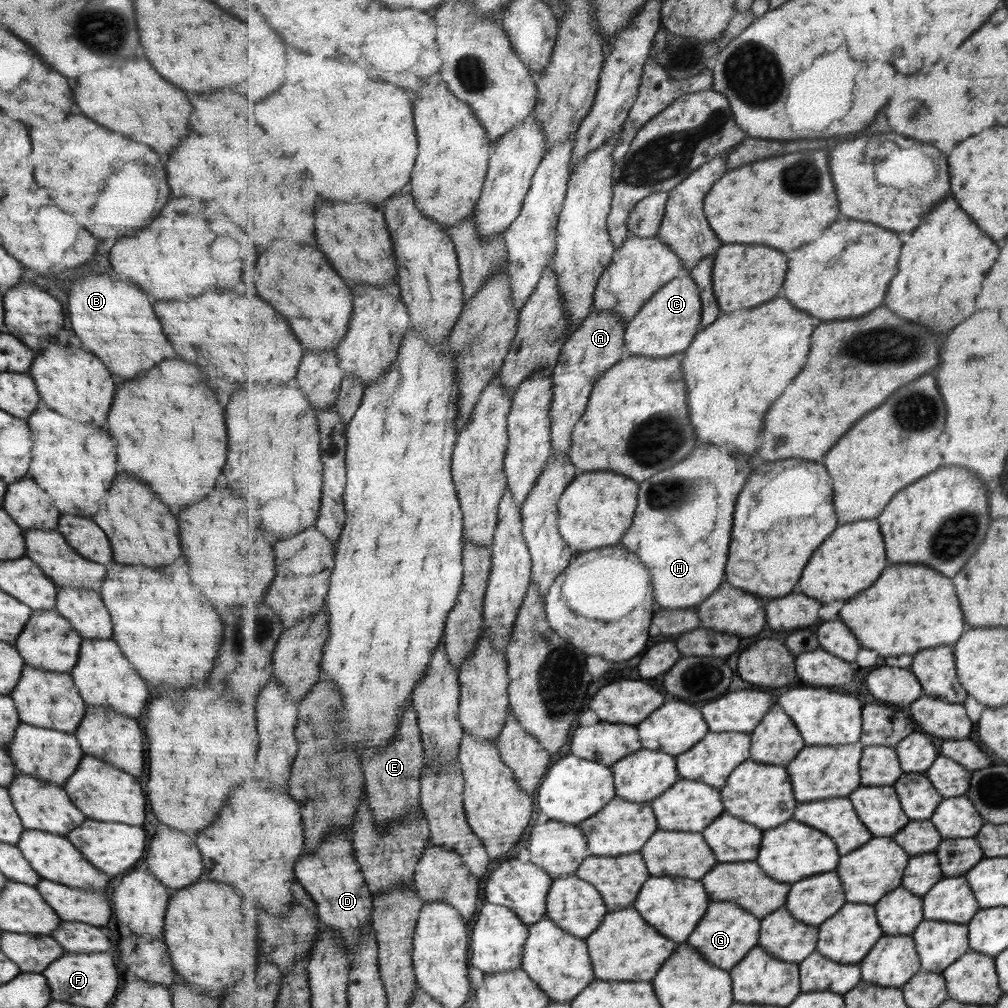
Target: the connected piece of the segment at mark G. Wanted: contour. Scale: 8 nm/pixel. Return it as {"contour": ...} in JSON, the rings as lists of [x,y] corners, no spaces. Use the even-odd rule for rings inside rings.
{"contour":[[[713,902],[687,942],[698,948],[709,962],[730,971],[758,946],[761,930],[762,920],[750,914],[746,909],[743,910],[731,902]]]}

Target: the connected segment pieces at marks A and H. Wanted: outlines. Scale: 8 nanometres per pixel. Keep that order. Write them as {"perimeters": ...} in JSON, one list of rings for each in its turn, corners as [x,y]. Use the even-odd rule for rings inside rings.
{"perimeters":[[[[592,306],[590,315],[582,322],[582,326],[570,335],[564,344],[562,355],[553,373],[554,391],[551,403],[551,440],[554,454],[567,454],[574,446],[573,432],[581,416],[587,410],[594,386],[599,378],[605,376],[607,370],[614,367],[621,359],[628,355],[626,348],[627,322],[620,314],[610,310],[596,310]]],[[[701,444],[691,452],[689,458],[676,464],[675,468],[659,472],[651,480],[641,484],[639,512],[635,514],[635,524],[631,526],[631,532],[627,532],[627,536],[623,538],[623,546],[643,558],[645,566],[653,576],[655,598],[661,606],[667,606],[667,608],[697,606],[723,584],[725,568],[729,562],[727,556],[731,546],[733,514],[735,514],[739,492],[743,490],[743,484],[747,484],[747,478],[751,476],[751,472],[753,472],[751,456],[743,452],[725,454],[719,446]],[[703,480],[711,480],[715,482],[715,488],[719,488],[717,526],[707,540],[699,540],[693,548],[687,548],[685,539],[677,534],[676,528],[669,526],[669,522],[671,522],[671,514],[677,508],[691,501],[691,497],[695,496],[695,488],[699,488],[699,482]]]]}

